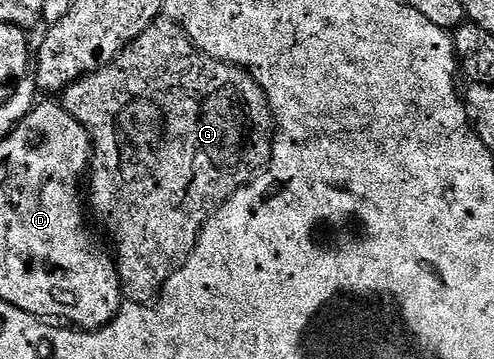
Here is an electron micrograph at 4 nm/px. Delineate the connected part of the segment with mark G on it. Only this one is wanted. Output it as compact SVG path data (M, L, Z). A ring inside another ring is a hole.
M172 18L161 19L152 21L135 40L133 37L119 51L113 62L94 72L87 72L65 85L66 97L61 97L60 100L62 107L66 108L68 114L72 114L72 118L76 118L76 122L80 122L90 135L92 155L88 169L88 208L92 216L94 211L95 218L106 227L111 242L118 247L118 256L116 255L118 278L122 282L122 295L130 302L150 302L155 299L156 293L166 283L170 273L193 252L201 223L207 212L219 207L223 200L228 200L231 193L239 189L238 173L244 173L247 164L252 164L262 157L265 159L273 143L273 116L261 83L253 76L249 76L246 69L239 68L237 64L217 60L205 50L197 48L188 33Z

